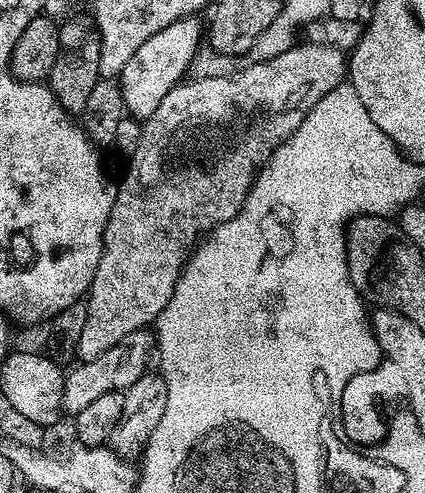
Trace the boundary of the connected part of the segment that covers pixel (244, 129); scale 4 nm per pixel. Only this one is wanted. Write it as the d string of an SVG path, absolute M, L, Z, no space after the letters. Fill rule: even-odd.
M295 43L287 51L283 51L277 57L267 57L264 59L259 59L255 61L255 65L249 65L246 69L241 69L236 73L236 71L230 72L228 75L218 75L213 77L205 76L194 76L194 81L189 81L190 79L182 80L180 84L177 84L173 90L169 91L167 95L164 96L163 101L156 108L155 113L149 118L143 121L141 126L141 134L139 135L139 147L135 147L135 151L128 158L129 166L125 169L125 178L119 181L117 185L117 194L115 195L115 203L111 207L111 215L107 219L107 227L105 228L105 238L103 239L103 251L101 252L101 258L99 259L99 267L95 267L95 279L91 283L87 294L86 305L86 323L83 326L83 333L79 336L79 341L77 343L76 356L80 358L81 361L90 361L91 359L99 359L99 355L103 355L103 351L111 351L111 347L115 347L123 339L127 339L135 331L140 329L149 329L150 326L156 322L157 316L163 311L163 307L167 307L167 303L171 299L171 295L175 291L175 283L179 279L182 269L185 268L186 261L189 260L189 254L197 248L199 242L202 240L203 235L208 234L211 230L215 228L216 225L222 225L227 223L231 219L237 217L237 212L243 207L243 203L247 199L249 194L249 188L253 185L254 179L257 177L258 173L261 172L261 166L268 161L270 155L276 151L276 149L288 139L288 137L300 127L306 113L309 113L315 107L315 103L319 103L319 99L323 99L323 95L327 95L331 91L335 91L335 87L339 87L343 84L347 77L347 57L342 50L331 47L330 45L311 45L308 43Z

